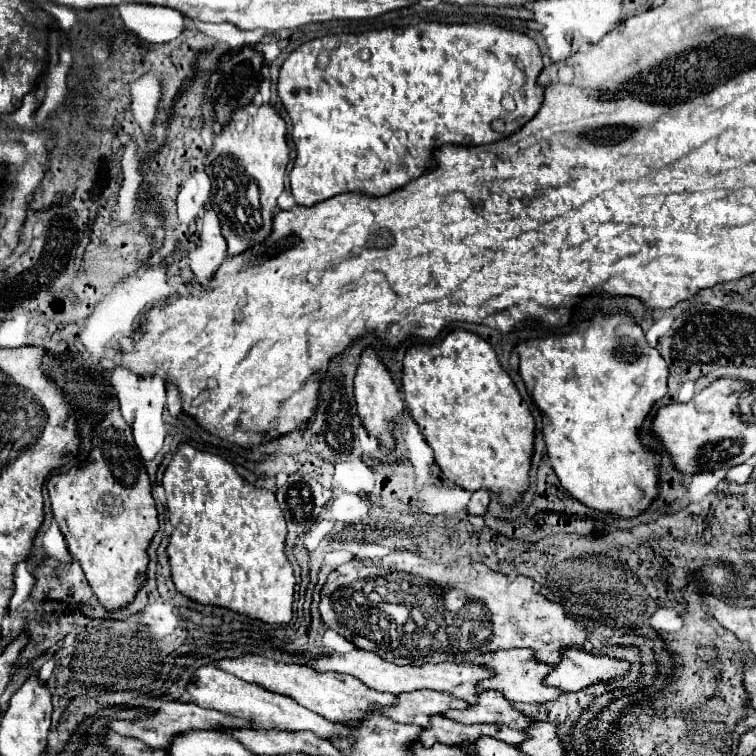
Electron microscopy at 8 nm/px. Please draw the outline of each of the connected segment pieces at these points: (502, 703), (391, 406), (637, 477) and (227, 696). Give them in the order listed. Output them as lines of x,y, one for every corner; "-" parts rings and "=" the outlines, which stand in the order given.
486,691
478,695
480,703
472,705
464,711
452,709
446,715
450,719
456,719
464,725
474,725
474,723
502,723
508,725
510,729
530,729
532,727
532,719
526,717
524,713
516,711
500,691
=
366,349
362,353
358,373
354,377
354,395
356,395
356,407
358,407
358,417
360,417
362,427
370,435
374,435
382,447
386,447
388,451
394,451
396,437
392,435
392,425
394,425
398,413
404,409
404,401
402,401
398,387
394,385
390,373
386,371
386,367
380,363
380,359
376,357
376,353
372,349
=
596,315
582,333
574,331
568,335
522,341
516,345
516,351
520,355
520,377
542,411
548,461
562,489
600,513
612,513
624,519
644,513
658,497
660,455
646,447
638,433
652,405
668,393
668,365
660,353
646,343
644,331
628,315
=
214,665
208,667
200,667
196,671
196,683
188,685
188,693
192,697
192,701
196,701
196,705
204,707
204,709
216,709
222,713
228,713
232,717
240,717
246,721
256,723
262,729
280,729
280,731
312,731
316,733
316,737
320,739
344,739
348,737
348,729
338,725
338,723
330,723
328,719
300,707
296,701
292,701
290,697
282,697
278,693
270,693
266,689
262,689
260,685
252,685
248,681
238,679
236,675
230,675

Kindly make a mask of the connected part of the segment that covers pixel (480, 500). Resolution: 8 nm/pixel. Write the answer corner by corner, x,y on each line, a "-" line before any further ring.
476,491
472,493
472,499
468,503
468,513
470,515
484,515
490,503
490,493
488,491

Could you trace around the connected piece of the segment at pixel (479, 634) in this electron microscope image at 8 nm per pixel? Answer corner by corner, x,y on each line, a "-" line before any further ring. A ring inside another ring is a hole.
398,551
394,555
388,555
384,559
352,559
344,565
340,565
336,571
332,571
328,575
328,581
322,589
322,599
320,599
320,613
322,613
322,619
324,623
334,629
336,633
340,633
342,637
346,639
352,639
352,643
358,647
358,649
366,649
366,651
374,651
376,655
380,655
382,659
390,661
390,663
396,663
396,665
426,665
426,663
444,663
444,661
450,661
450,663
464,663
464,661
472,661
474,657
482,655
482,653
490,653
490,651
498,651
498,649
514,649
514,647
528,647
536,653
536,659
544,661
544,663
560,663
562,659
562,653
566,649
582,649
588,641
588,627
584,623
580,623
578,619
574,617
568,617
564,607
560,603
552,603
548,601
544,595
536,593
534,591
534,579
530,577
516,577
514,581
510,581
510,577
502,575
502,573
496,573
492,569
488,569
484,563
476,563
476,561
470,561
468,557
452,563
452,565
442,565
442,563
432,563
424,557
420,557
418,553
412,553
412,551
-
408,621
414,621
416,623
416,631
420,631
420,637
416,635
416,643
414,641
414,633
408,635
404,631
404,625

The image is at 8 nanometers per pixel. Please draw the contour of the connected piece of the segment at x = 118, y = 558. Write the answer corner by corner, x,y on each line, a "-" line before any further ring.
114,421
96,423
92,439
94,449
82,467
72,467
66,473
52,475
46,483
52,501
52,513
66,539
68,551
80,563
88,579
88,585
98,597
100,605
110,613
126,609
128,603
134,601
142,583
146,581
146,569
150,561
146,551
158,531
158,513
150,493
150,479
144,469
144,463
140,461
138,449
132,441
132,433
126,427
124,429
112,427
112,423

